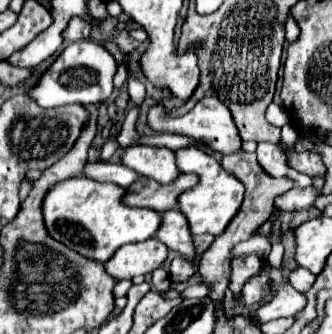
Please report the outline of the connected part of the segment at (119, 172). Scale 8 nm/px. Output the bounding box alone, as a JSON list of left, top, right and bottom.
[84,161,140,187]

